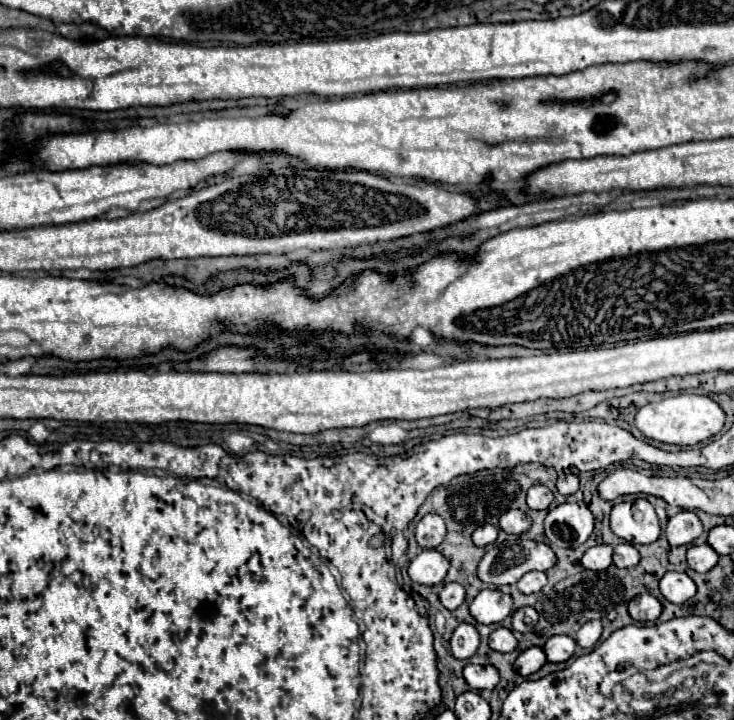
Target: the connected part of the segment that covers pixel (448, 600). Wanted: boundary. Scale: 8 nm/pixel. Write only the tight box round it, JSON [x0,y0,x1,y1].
[439,583,465,611]

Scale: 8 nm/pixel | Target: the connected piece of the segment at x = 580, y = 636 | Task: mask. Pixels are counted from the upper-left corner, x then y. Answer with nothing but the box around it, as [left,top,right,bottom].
[577,621,601,647]

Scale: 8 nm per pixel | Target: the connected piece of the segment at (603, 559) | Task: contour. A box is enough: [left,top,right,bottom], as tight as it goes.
[581,545,613,571]

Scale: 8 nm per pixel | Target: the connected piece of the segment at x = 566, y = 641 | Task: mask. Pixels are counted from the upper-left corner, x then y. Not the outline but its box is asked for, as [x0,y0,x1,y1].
[543,635,577,663]

